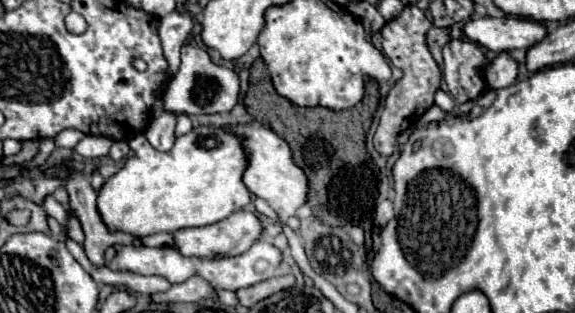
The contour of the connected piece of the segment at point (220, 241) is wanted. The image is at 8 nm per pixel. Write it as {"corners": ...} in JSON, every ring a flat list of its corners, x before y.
{"corners":[[239,210,231,214,229,218,203,226,203,228,181,228,173,232,173,246,179,250,181,256,195,256,195,258,207,258,207,260,217,260,217,258,227,258,227,256,239,256,245,252,257,238,261,236,261,224,259,218,251,212]]}

